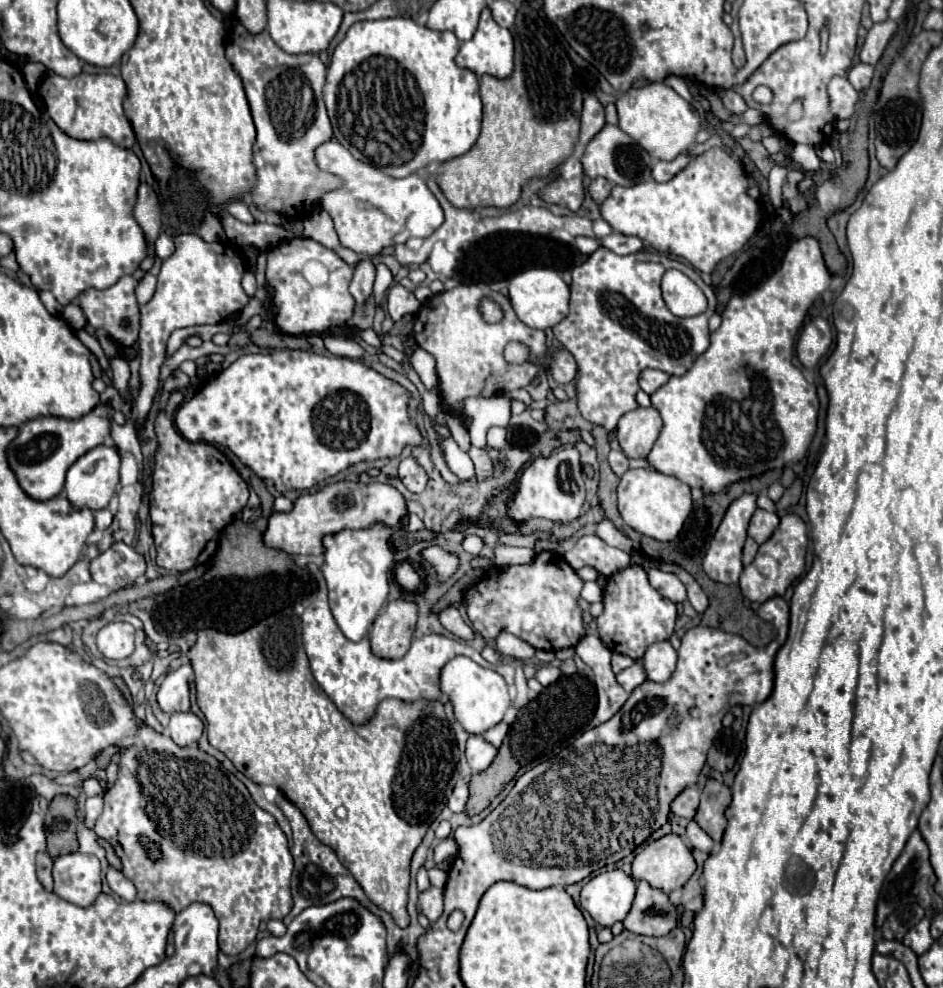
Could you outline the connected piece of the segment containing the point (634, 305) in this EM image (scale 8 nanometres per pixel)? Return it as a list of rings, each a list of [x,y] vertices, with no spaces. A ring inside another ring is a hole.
[[[599,247],[595,253],[589,255],[585,263],[573,267],[573,287],[569,289],[571,289],[571,299],[569,299],[571,311],[563,321],[559,321],[553,327],[553,335],[559,343],[563,343],[573,353],[577,361],[575,393],[577,393],[577,405],[583,419],[587,419],[593,425],[601,425],[607,431],[613,431],[617,427],[617,421],[621,415],[639,407],[635,401],[635,395],[639,391],[637,379],[643,369],[651,367],[651,369],[663,369],[667,375],[683,375],[691,369],[695,359],[709,347],[707,319],[715,313],[717,299],[713,289],[705,285],[699,273],[687,263],[675,261],[667,255],[649,253],[649,251],[637,251],[621,257],[605,247]],[[667,269],[683,271],[701,287],[701,291],[707,295],[707,301],[709,301],[709,307],[705,313],[689,319],[681,319],[667,309],[661,297],[661,277]]]

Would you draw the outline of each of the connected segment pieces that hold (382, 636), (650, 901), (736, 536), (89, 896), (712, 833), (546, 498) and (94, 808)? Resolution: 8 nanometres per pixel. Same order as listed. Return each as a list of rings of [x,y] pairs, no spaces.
[[[397,599],[387,603],[371,629],[371,651],[379,659],[401,659],[411,645],[417,607],[411,601]]]
[[[639,881],[633,907],[623,919],[625,929],[639,935],[661,937],[677,927],[677,921],[677,911],[669,897],[663,891],[649,887],[649,883]]]
[[[743,493],[741,497],[737,497],[729,505],[729,509],[727,509],[727,513],[725,513],[719,529],[713,535],[711,547],[709,547],[709,551],[707,551],[707,555],[703,559],[703,569],[705,569],[705,573],[713,581],[727,583],[727,585],[739,581],[739,575],[743,571],[743,565],[741,565],[741,549],[743,549],[743,543],[745,543],[745,537],[747,537],[749,519],[751,519],[751,515],[753,515],[755,509],[757,509],[757,495],[755,493]]]
[[[67,853],[55,859],[55,893],[79,907],[89,907],[101,893],[101,867],[95,855]]]
[[[709,779],[701,791],[701,803],[695,811],[695,821],[699,827],[715,841],[721,841],[721,835],[725,831],[725,807],[729,805],[731,791],[723,783]]]
[[[558,447],[549,457],[537,457],[521,471],[519,483],[507,501],[507,513],[513,521],[525,523],[533,517],[549,519],[561,525],[567,525],[581,515],[581,507],[585,503],[585,475],[581,471],[579,451],[575,447]]]
[[[89,797],[87,801],[85,801],[85,827],[93,827],[95,825],[95,821],[97,821],[97,817],[101,815],[101,811],[103,811],[103,799],[101,797]]]

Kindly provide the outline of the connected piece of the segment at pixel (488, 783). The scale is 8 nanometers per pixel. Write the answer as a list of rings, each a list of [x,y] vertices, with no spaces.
[[[503,741],[493,763],[485,771],[471,777],[467,813],[477,815],[485,807],[489,807],[491,799],[503,791],[503,787],[509,783],[509,779],[515,777],[517,771],[519,771],[519,763],[513,759],[509,751],[509,741]]]

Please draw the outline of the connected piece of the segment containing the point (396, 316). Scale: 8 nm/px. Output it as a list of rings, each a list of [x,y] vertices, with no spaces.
[[[391,285],[387,293],[387,311],[393,317],[393,321],[399,321],[407,313],[417,313],[421,303],[415,299],[415,295],[403,287],[403,285]]]

